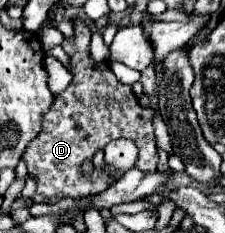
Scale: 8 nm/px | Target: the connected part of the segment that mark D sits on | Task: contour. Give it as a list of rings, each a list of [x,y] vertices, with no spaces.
[[[75,21],[75,39],[65,39],[61,45],[63,51],[69,55],[73,81],[63,93],[55,97],[49,111],[43,115],[43,125],[37,139],[31,145],[27,145],[23,153],[23,161],[29,169],[29,175],[37,177],[37,191],[47,199],[61,199],[65,195],[83,197],[107,189],[109,181],[99,171],[95,171],[91,177],[83,177],[79,167],[83,159],[91,159],[99,147],[105,147],[109,141],[119,137],[135,139],[139,147],[137,169],[157,169],[157,147],[151,125],[153,111],[143,109],[139,105],[131,87],[119,83],[107,63],[97,65],[89,57],[89,39],[89,27],[81,21]]]

